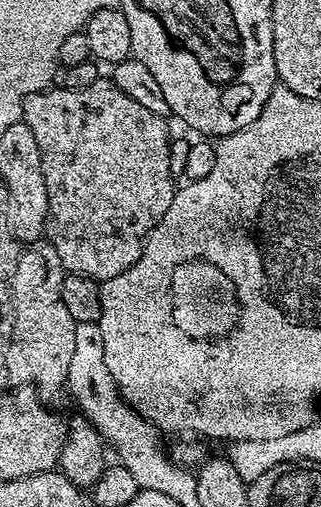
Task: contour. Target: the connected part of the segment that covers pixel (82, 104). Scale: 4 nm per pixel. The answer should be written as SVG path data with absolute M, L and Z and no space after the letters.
M101 77L98 81L94 81L94 85L86 85L86 89L70 89L63 85L56 85L46 91L30 93L30 97L24 99L22 122L30 129L30 133L34 133L34 141L38 141L38 149L42 157L42 173L46 177L46 193L48 194L46 239L54 245L54 250L58 252L58 257L67 274L103 281L110 277L118 277L118 273L126 273L126 269L130 269L130 265L134 265L134 261L142 257L145 239L158 225L158 221L166 217L166 209L170 209L170 201L178 190L177 184L172 184L174 176L170 169L168 121L165 116L150 113L150 109L138 105L138 101L126 97L126 93L122 93L122 89L118 89L118 85L114 85L108 77Z

